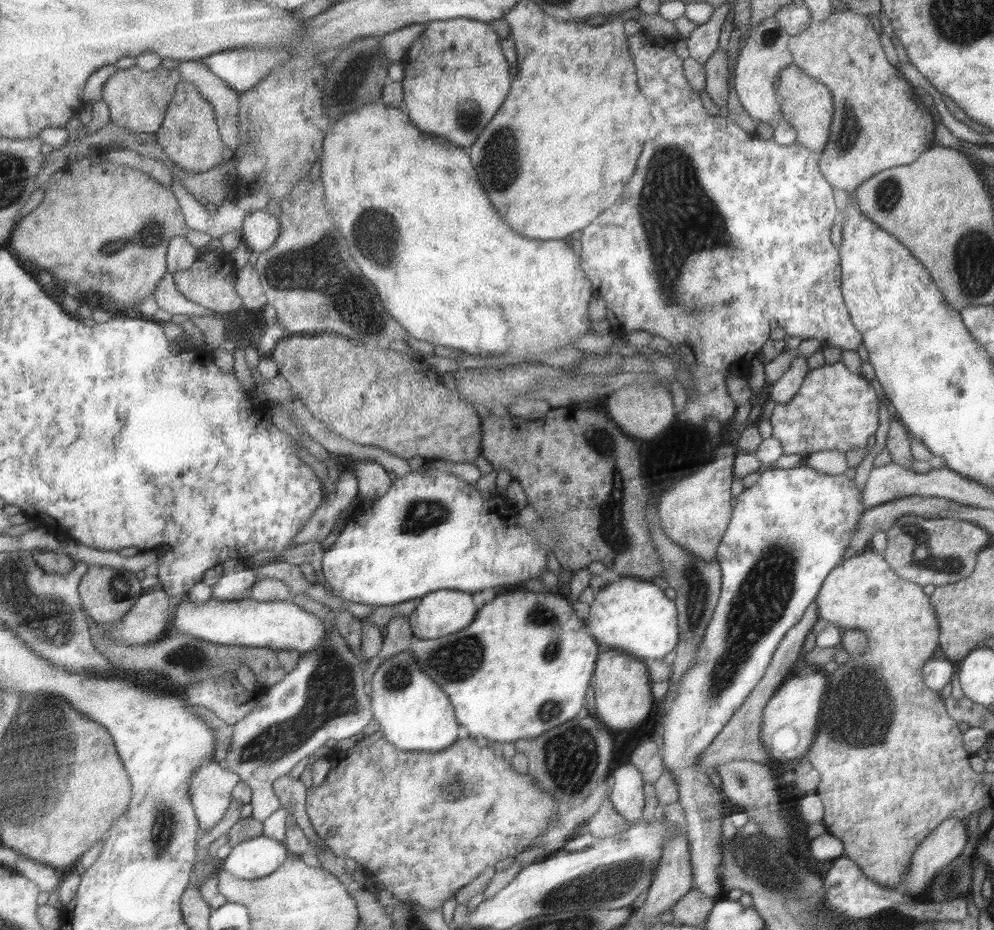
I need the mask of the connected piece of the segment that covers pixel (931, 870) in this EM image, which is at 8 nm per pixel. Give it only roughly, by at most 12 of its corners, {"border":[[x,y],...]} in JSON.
{"border":[[942,821],[904,869],[904,894],[918,897],[969,840],[966,821]]}

